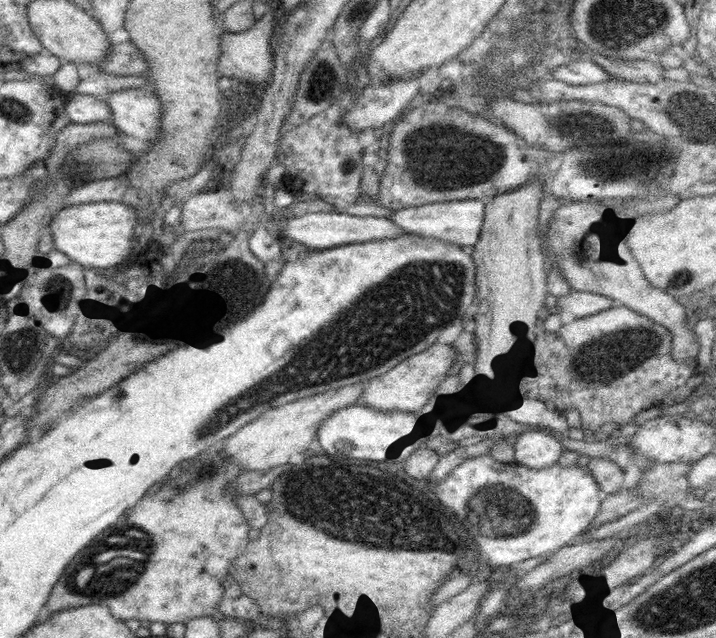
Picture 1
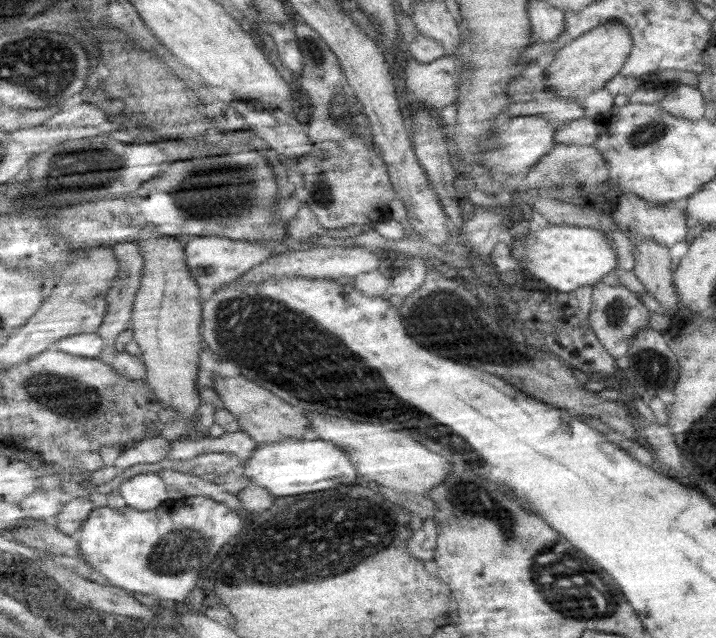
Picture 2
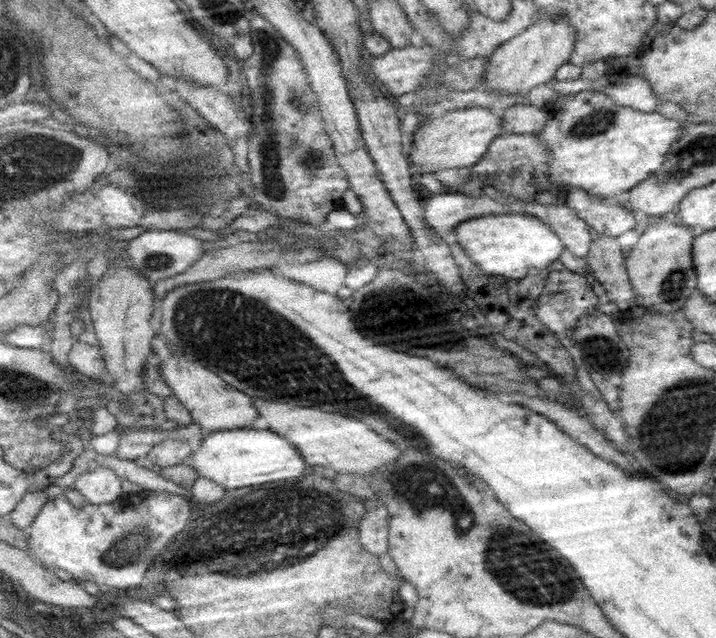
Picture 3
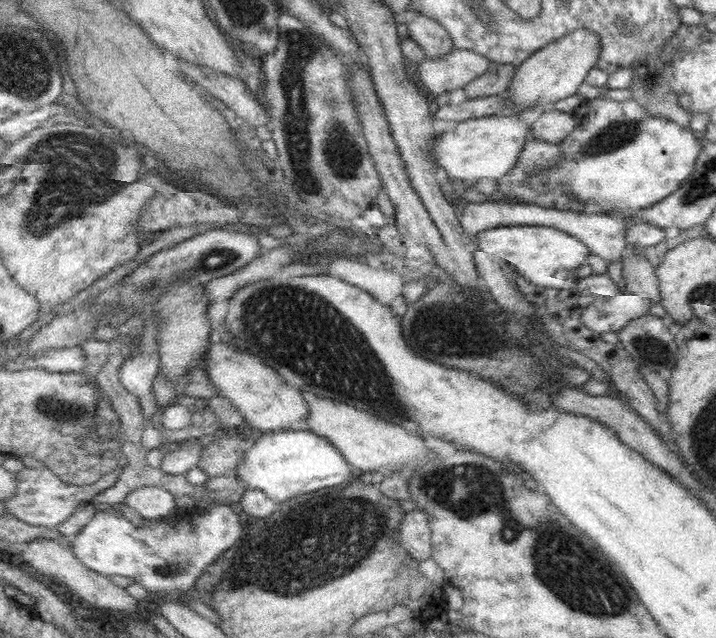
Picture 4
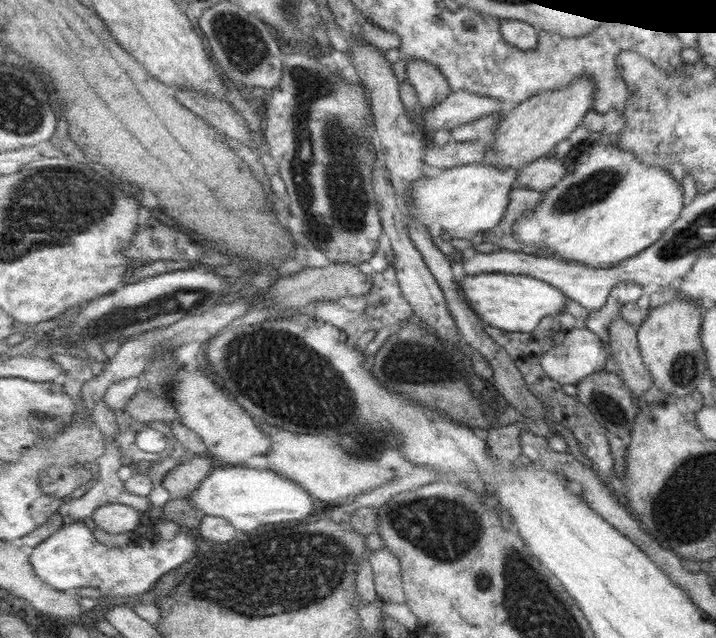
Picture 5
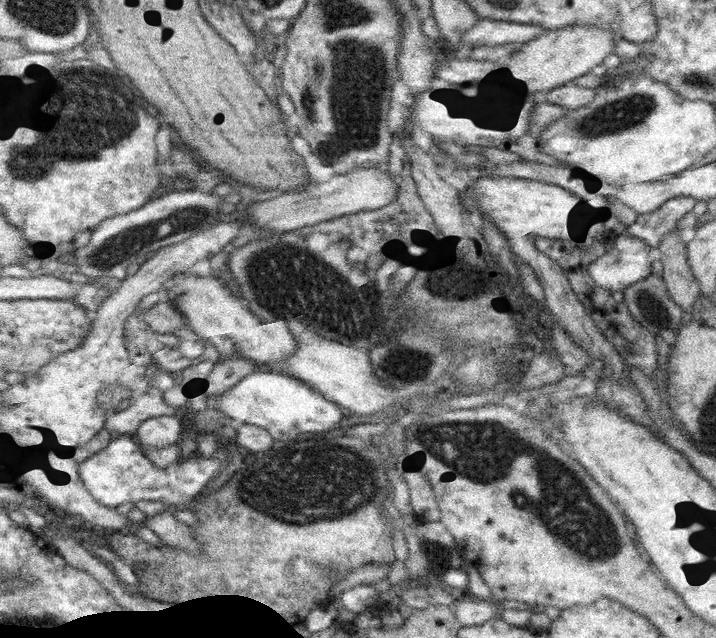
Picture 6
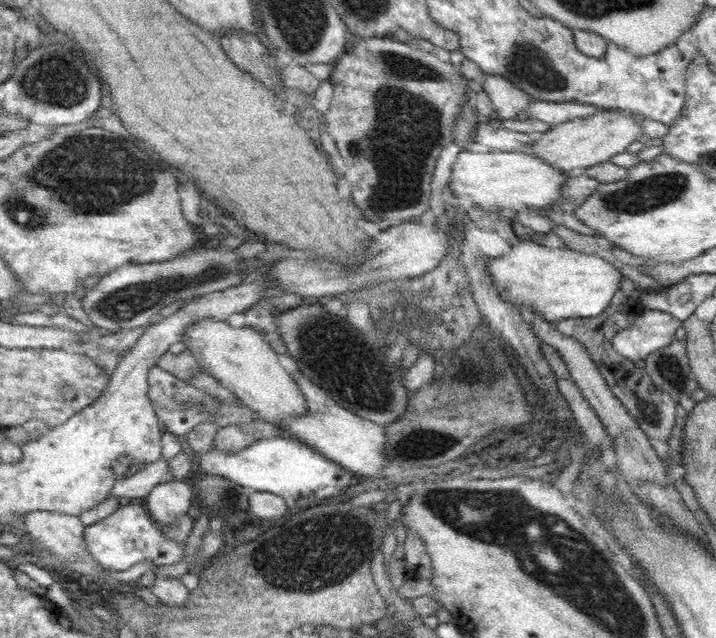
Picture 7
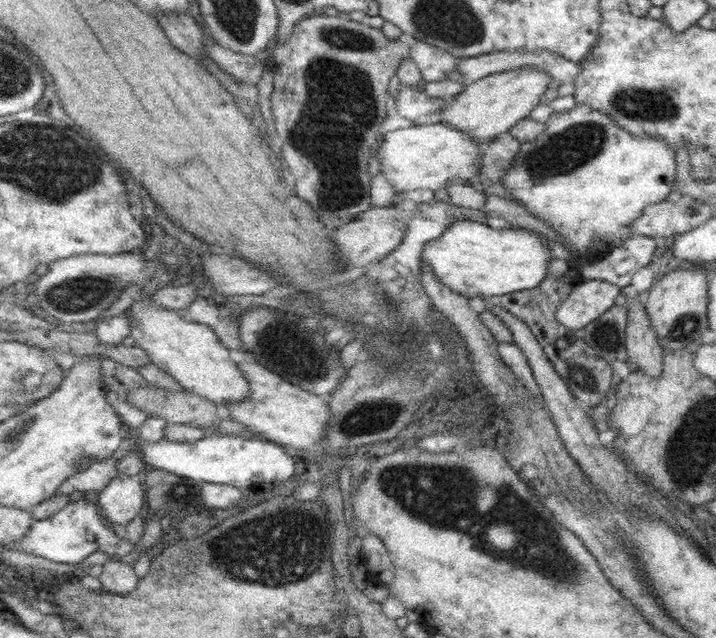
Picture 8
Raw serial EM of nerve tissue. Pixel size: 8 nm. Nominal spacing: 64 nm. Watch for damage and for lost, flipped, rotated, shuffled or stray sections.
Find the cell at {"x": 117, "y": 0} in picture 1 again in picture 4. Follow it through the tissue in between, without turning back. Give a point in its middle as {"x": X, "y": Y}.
{"x": 527, "y": 2}

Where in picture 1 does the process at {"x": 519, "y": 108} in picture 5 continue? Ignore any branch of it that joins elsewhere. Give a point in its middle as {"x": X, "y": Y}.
{"x": 71, "y": 34}

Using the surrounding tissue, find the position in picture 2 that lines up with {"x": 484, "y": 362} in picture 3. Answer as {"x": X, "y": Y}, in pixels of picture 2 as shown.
{"x": 529, "y": 373}

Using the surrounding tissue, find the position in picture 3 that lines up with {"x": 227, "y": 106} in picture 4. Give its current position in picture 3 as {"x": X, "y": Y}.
{"x": 198, "y": 110}

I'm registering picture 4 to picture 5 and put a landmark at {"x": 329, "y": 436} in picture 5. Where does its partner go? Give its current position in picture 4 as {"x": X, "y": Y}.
{"x": 357, "y": 401}

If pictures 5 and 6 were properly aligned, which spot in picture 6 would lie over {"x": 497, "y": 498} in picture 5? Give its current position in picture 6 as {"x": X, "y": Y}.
{"x": 538, "y": 419}

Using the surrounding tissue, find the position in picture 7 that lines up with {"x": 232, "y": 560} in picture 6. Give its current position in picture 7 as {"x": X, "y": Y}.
{"x": 241, "y": 633}

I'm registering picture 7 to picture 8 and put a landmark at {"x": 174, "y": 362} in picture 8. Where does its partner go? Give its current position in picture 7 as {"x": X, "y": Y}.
{"x": 218, "y": 365}

